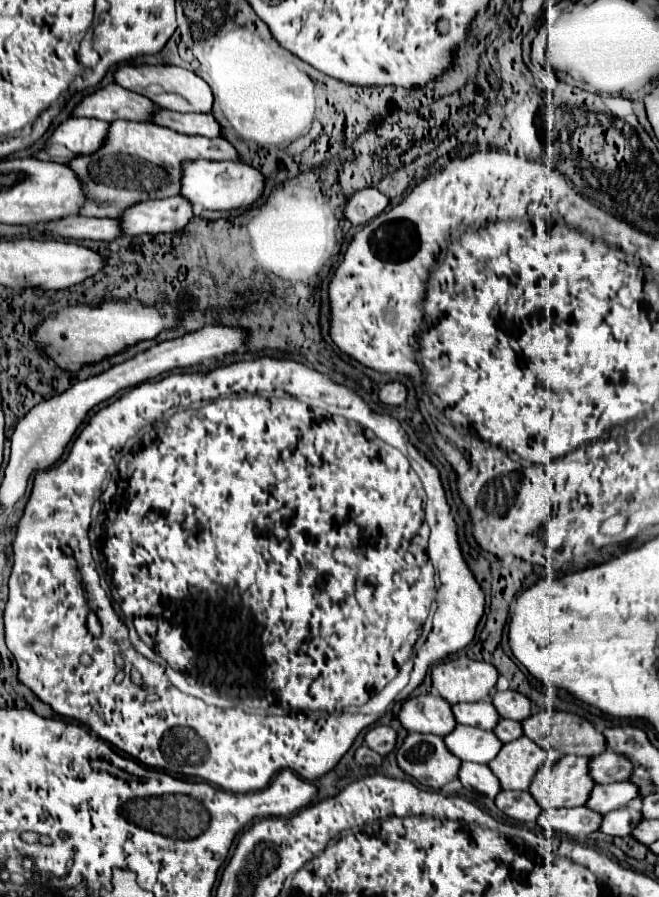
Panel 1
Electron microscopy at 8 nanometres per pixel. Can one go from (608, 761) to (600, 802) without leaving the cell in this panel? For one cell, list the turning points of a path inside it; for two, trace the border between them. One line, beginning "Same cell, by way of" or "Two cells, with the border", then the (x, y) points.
Two cells, with the border (596, 785), (613, 785), (615, 782), (628, 781)

